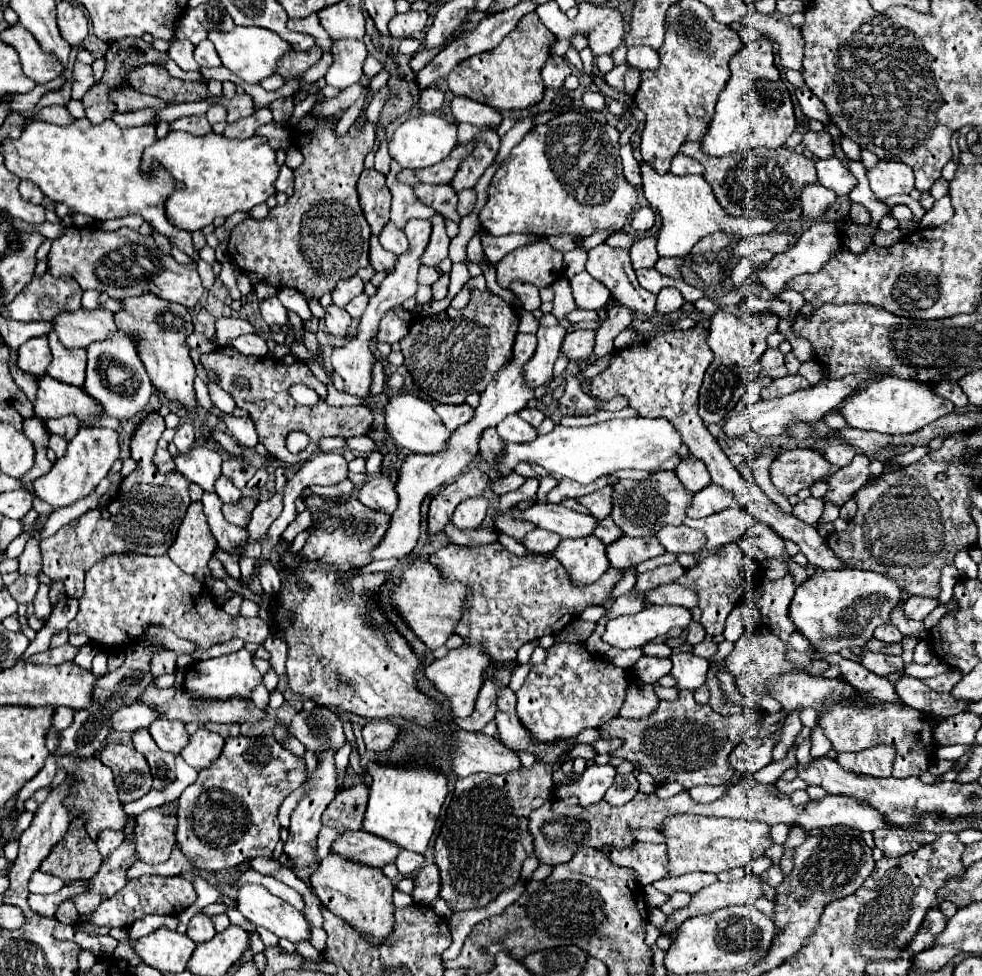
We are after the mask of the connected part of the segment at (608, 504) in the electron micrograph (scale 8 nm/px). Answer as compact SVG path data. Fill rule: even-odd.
M605 487L601 491L585 495L585 497L579 499L579 503L585 505L591 511L591 515L595 515L597 519L609 517L611 507L613 507L613 487Z

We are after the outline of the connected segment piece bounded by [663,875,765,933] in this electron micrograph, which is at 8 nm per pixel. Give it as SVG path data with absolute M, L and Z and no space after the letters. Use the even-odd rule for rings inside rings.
M745 875L743 879L729 883L717 881L695 893L693 901L687 907L673 911L673 915L667 917L667 925L663 927L663 933L671 933L673 927L681 925L685 919L695 915L707 915L729 905L755 903L759 897L763 897L763 887L765 881L759 875Z

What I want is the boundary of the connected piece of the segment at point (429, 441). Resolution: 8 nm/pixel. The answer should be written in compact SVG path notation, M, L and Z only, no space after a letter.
M397 393L389 397L387 403L383 405L383 413L385 413L385 431L393 437L397 445L409 449L411 453L437 453L445 449L445 443L451 437L451 431L441 423L433 405L415 395Z

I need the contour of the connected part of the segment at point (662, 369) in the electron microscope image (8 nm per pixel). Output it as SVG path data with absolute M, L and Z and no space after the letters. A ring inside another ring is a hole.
M697 325L687 331L669 331L661 337L655 337L643 343L641 347L619 349L615 351L611 365L603 373L593 377L589 385L589 395L599 397L601 401L609 401L615 395L623 395L629 399L629 405L637 409L643 417L669 419L679 429L683 443L689 447L691 455L701 459L707 465L711 473L711 481L723 487L725 491L729 491L741 509L751 513L755 521L761 521L773 527L773 531L777 531L783 539L795 541L801 547L801 553L805 553L805 557L809 559L813 567L841 569L843 563L833 555L833 551L825 543L825 537L821 537L813 525L801 523L793 515L783 513L757 485L741 479L739 471L731 465L727 455L721 451L717 439L705 429L705 423L699 419L697 395L703 383L705 369L713 361L713 351L707 345L707 337L709 337L709 331Z

